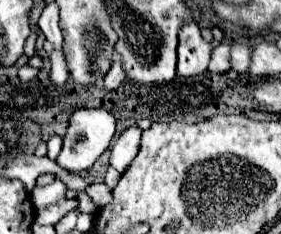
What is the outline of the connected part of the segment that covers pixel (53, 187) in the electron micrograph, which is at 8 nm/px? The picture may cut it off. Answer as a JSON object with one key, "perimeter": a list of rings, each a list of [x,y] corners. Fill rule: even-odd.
{"perimeter":[[[55,179],[55,183],[51,183],[47,187],[35,187],[31,191],[31,201],[33,201],[35,209],[43,209],[59,199],[65,199],[65,191],[67,191],[67,187],[59,179]]]}

